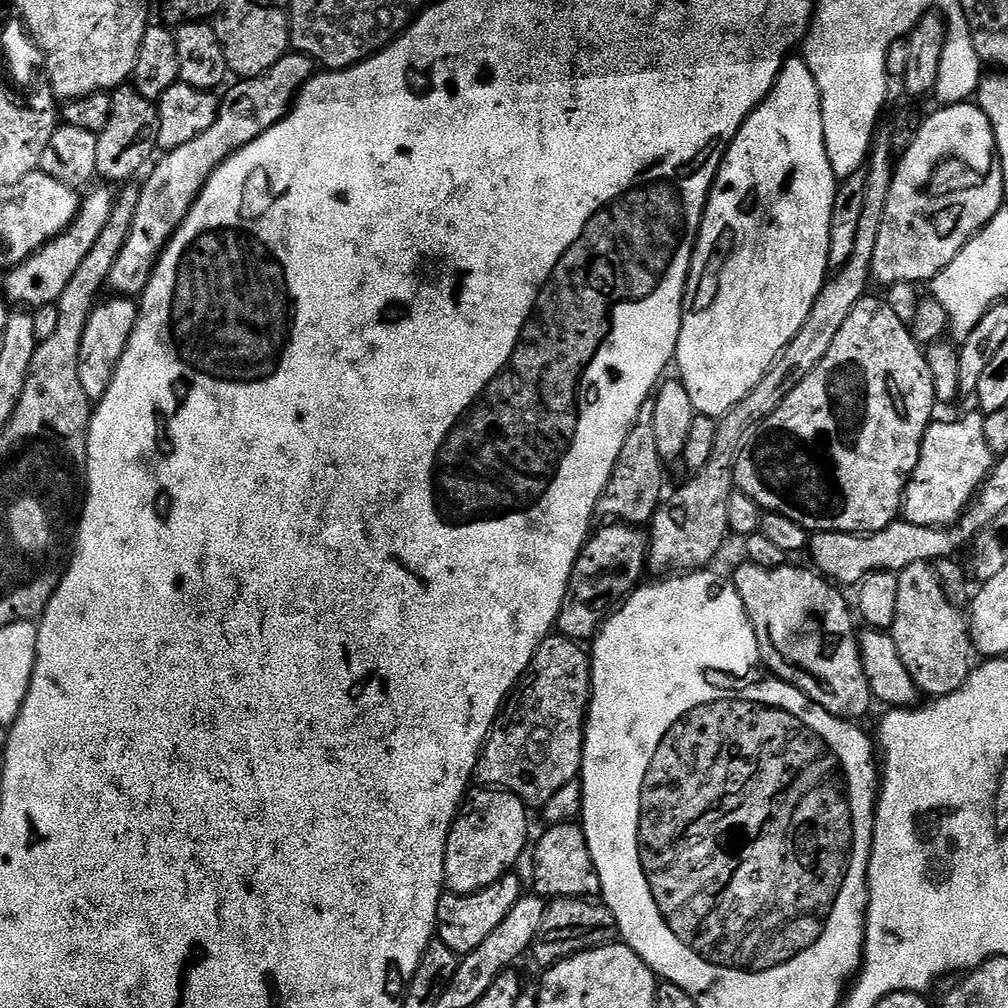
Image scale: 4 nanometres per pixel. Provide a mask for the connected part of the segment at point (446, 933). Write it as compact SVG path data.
M509 874L500 880L495 880L490 886L465 896L441 895L436 911L435 935L446 946L450 946L450 950L458 954L478 950L478 946L486 942L487 936L502 923L502 918L506 918L506 914L510 914L514 902L518 902L518 898L525 895L525 892L523 882L516 877L516 874Z

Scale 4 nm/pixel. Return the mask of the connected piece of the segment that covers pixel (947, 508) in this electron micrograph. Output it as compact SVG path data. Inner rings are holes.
M973 410L969 416L961 420L952 420L949 424L933 422L929 424L924 441L920 447L920 461L908 478L908 485L904 487L904 503L902 505L903 519L909 524L918 526L952 526L964 515L972 502L973 496L988 478L988 473L994 467L994 449L984 433L984 416Z

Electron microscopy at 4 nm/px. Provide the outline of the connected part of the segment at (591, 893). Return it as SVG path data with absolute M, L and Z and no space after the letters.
M579 823L554 824L543 829L532 856L535 895L545 898L596 898L601 895L600 875L590 854L588 839Z

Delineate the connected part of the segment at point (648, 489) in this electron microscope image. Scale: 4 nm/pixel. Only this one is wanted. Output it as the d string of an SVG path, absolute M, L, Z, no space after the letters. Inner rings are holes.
M651 419L637 420L626 442L622 442L622 454L618 454L618 462L614 466L608 485L604 487L604 495L600 497L598 505L599 515L615 518L620 522L636 522L644 512L644 504L648 510L659 508L665 495L664 468L666 464L658 454Z

